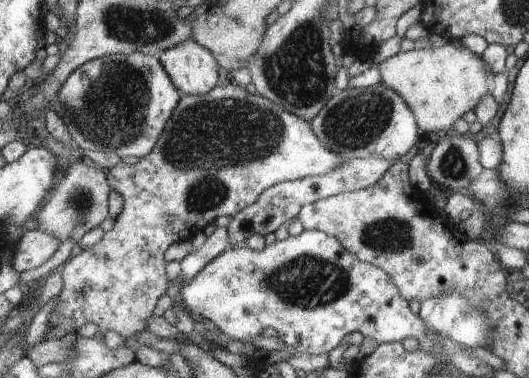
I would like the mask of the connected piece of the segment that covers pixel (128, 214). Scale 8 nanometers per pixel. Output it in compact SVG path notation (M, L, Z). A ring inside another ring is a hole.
M230 81L227 85L217 85L210 93L204 95L183 95L180 103L178 103L177 109L174 111L164 133L158 141L158 145L154 147L154 151L150 151L146 157L140 158L138 163L135 164L118 164L107 170L109 176L109 182L111 191L116 191L124 197L124 207L122 213L114 220L115 224L111 230L108 230L103 234L101 239L91 246L89 249L84 250L81 254L76 255L74 258L67 260L62 268L63 285L62 291L58 295L57 303L55 305L54 313L50 317L50 328L55 328L64 319L72 322L74 329L77 332L89 332L102 335L108 333L108 331L114 331L118 335L128 339L132 336L141 334L148 330L148 319L160 297L166 293L168 289L168 273L166 273L166 259L165 255L171 245L174 243L180 243L180 241L188 241L192 239L198 231L209 232L210 224L214 219L222 217L222 215L228 215L234 217L238 215L240 211L245 210L247 207L253 205L258 201L258 198L269 190L270 187L278 185L282 182L291 182L304 179L305 177L318 176L318 175L330 175L334 171L338 171L340 167L344 167L344 159L340 155L336 155L334 151L330 151L329 147L326 147L320 137L314 133L314 127L312 127L311 121L306 119L300 119L293 113L286 111L283 107L280 107L274 101L270 101L267 97L260 96L258 93L250 94L241 85L235 81Z

